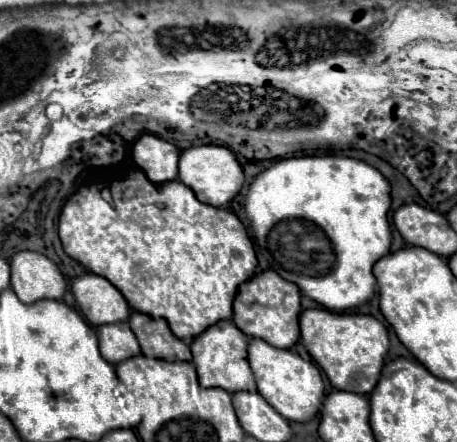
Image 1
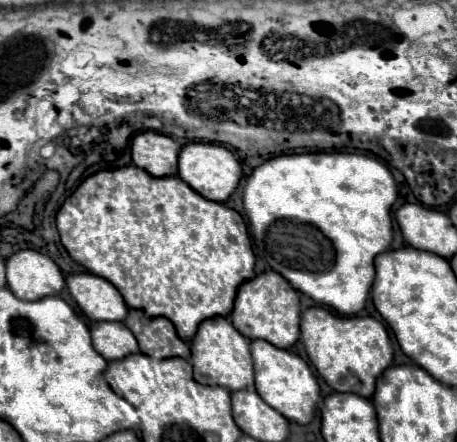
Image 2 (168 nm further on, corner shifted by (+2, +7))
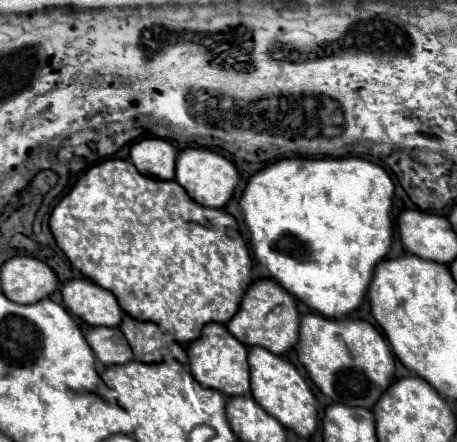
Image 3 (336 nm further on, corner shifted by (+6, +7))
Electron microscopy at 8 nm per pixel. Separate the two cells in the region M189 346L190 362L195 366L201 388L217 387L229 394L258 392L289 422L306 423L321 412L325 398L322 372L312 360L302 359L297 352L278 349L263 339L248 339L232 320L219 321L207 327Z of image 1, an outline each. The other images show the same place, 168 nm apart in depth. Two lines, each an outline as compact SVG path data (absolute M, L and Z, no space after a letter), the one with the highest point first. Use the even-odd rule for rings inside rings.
M232 320L219 321L207 327L189 343L192 361L201 388L217 387L229 394L238 391L257 392L254 373L248 361L248 338Z
M250 338L248 361L254 373L257 392L279 415L289 422L298 423L306 423L319 415L325 398L324 383L320 368L312 360L304 360L290 349L273 347L263 339Z

